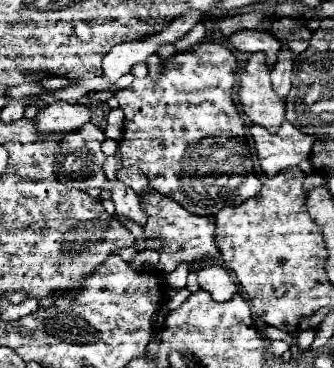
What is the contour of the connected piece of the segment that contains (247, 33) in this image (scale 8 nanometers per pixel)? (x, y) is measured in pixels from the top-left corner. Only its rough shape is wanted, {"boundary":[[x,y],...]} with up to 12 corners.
{"boundary":[[242,30],[226,40],[240,52],[264,52],[278,62],[280,42],[270,32]]}

